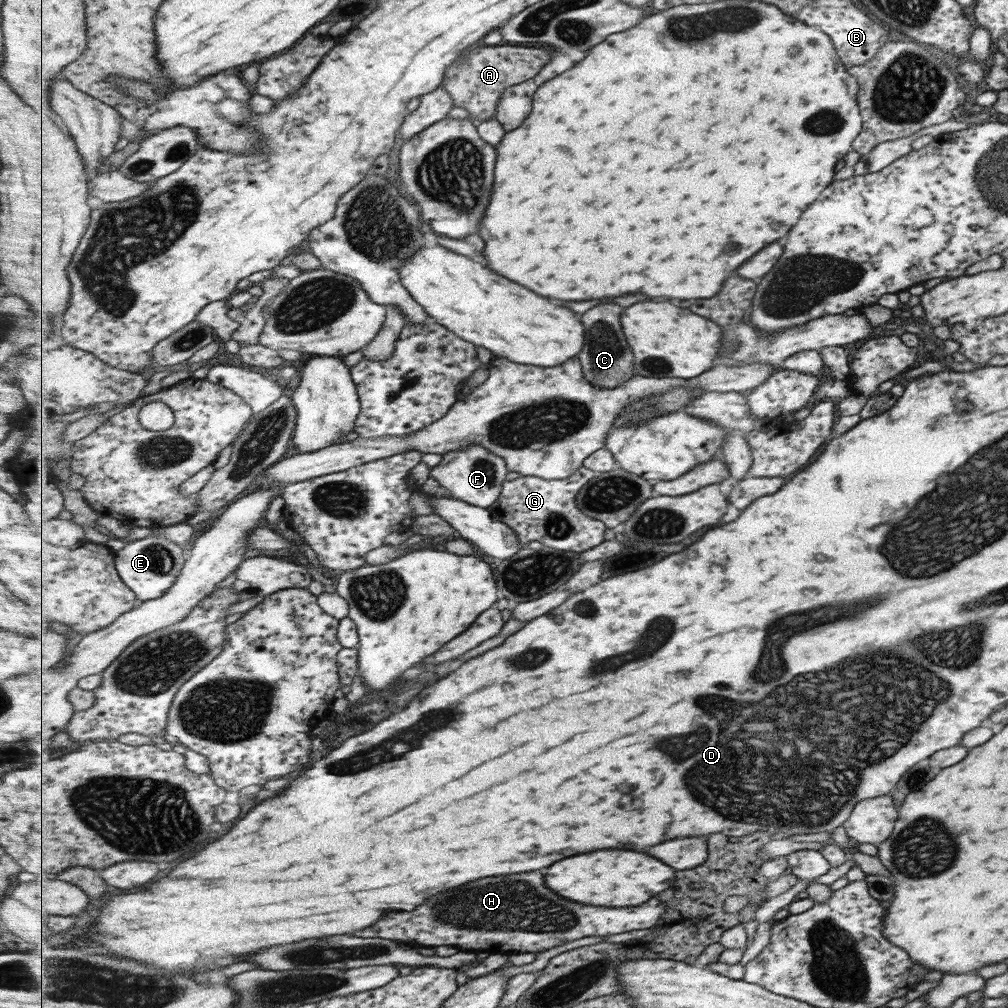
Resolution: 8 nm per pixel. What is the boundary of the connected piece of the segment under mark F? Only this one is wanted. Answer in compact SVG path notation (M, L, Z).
M467 446L465 450L453 450L442 456L441 462L431 471L431 476L440 483L455 499L459 499L473 506L489 508L495 505L499 496L503 494L503 484L507 480L509 469L505 458L497 456L479 446Z

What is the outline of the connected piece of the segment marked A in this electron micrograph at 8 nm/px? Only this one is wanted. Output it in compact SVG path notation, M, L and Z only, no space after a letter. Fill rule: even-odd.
M504 43L486 47L474 46L467 51L467 55L469 55L467 64L456 61L450 65L442 86L453 95L455 106L465 108L470 117L481 121L487 121L496 116L499 100L507 89L535 78L553 57L551 52L543 48Z

